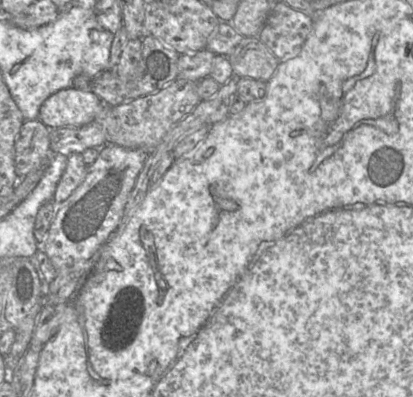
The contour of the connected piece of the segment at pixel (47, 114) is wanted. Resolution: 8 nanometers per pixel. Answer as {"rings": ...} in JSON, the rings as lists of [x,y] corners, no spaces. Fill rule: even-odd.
{"rings":[[[68,87],[50,95],[41,105],[38,118],[49,128],[81,127],[91,123],[104,106],[91,90]]]}

